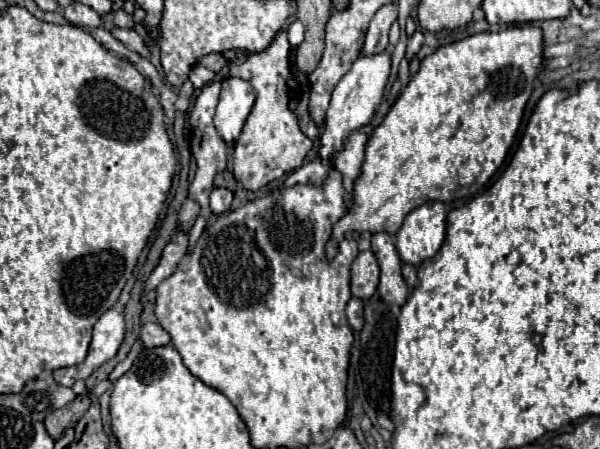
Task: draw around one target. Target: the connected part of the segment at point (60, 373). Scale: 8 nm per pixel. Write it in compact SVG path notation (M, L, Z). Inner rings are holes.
M107 310L93 326L93 338L89 344L87 358L81 364L55 370L53 372L55 380L63 386L73 386L75 380L87 380L101 364L105 364L117 354L123 342L123 334L125 334L123 314L119 314L117 310Z

